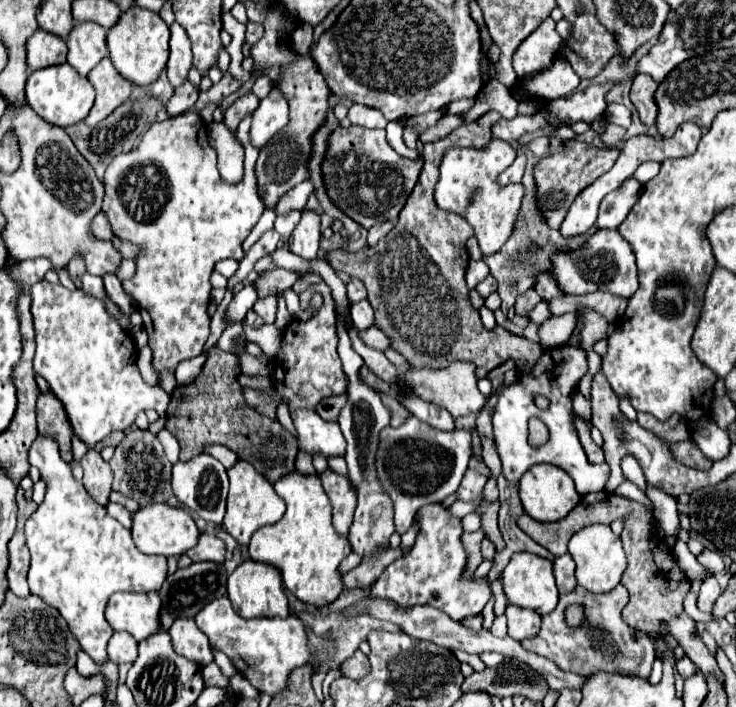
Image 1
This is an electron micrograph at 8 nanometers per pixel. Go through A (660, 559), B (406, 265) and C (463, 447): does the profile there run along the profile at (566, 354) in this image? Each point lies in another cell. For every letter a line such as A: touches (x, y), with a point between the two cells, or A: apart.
A: touches (594, 491)
B: touches (534, 363)
C: apart

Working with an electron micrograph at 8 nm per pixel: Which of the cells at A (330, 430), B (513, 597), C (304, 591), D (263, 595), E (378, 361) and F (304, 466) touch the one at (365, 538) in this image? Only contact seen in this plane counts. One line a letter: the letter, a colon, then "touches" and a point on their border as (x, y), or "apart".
A: touches (343, 437)
B: apart
C: touches (349, 543)
D: apart
E: touches (354, 350)
F: apart

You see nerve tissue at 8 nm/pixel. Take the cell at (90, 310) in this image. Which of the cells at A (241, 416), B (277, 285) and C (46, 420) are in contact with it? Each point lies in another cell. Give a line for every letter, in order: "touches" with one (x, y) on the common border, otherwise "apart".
A: touches (168, 405)
B: apart
C: touches (64, 410)

